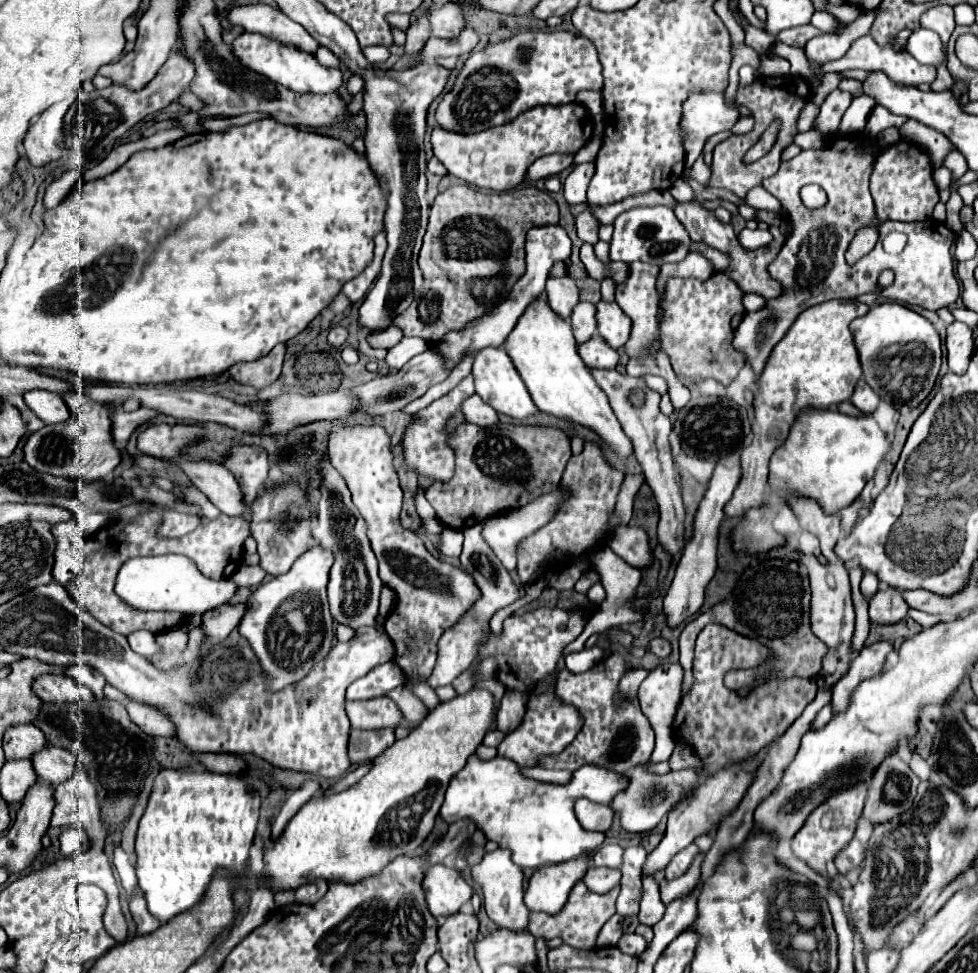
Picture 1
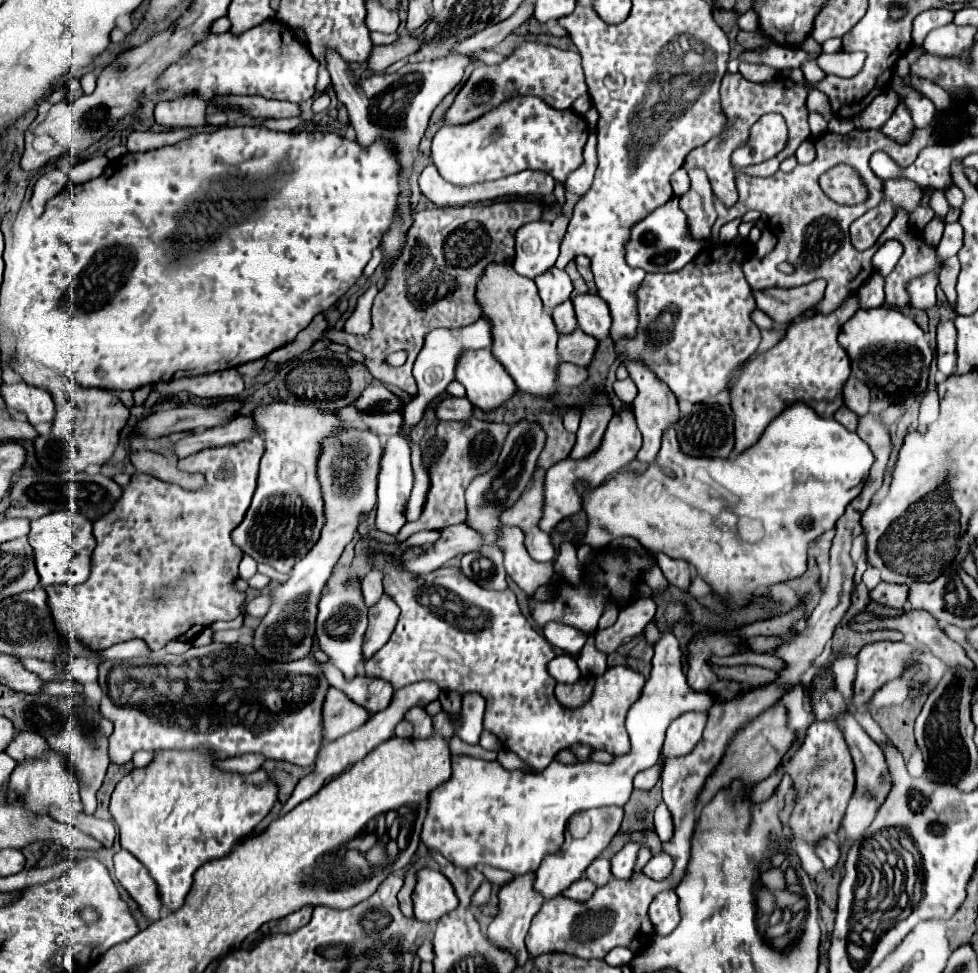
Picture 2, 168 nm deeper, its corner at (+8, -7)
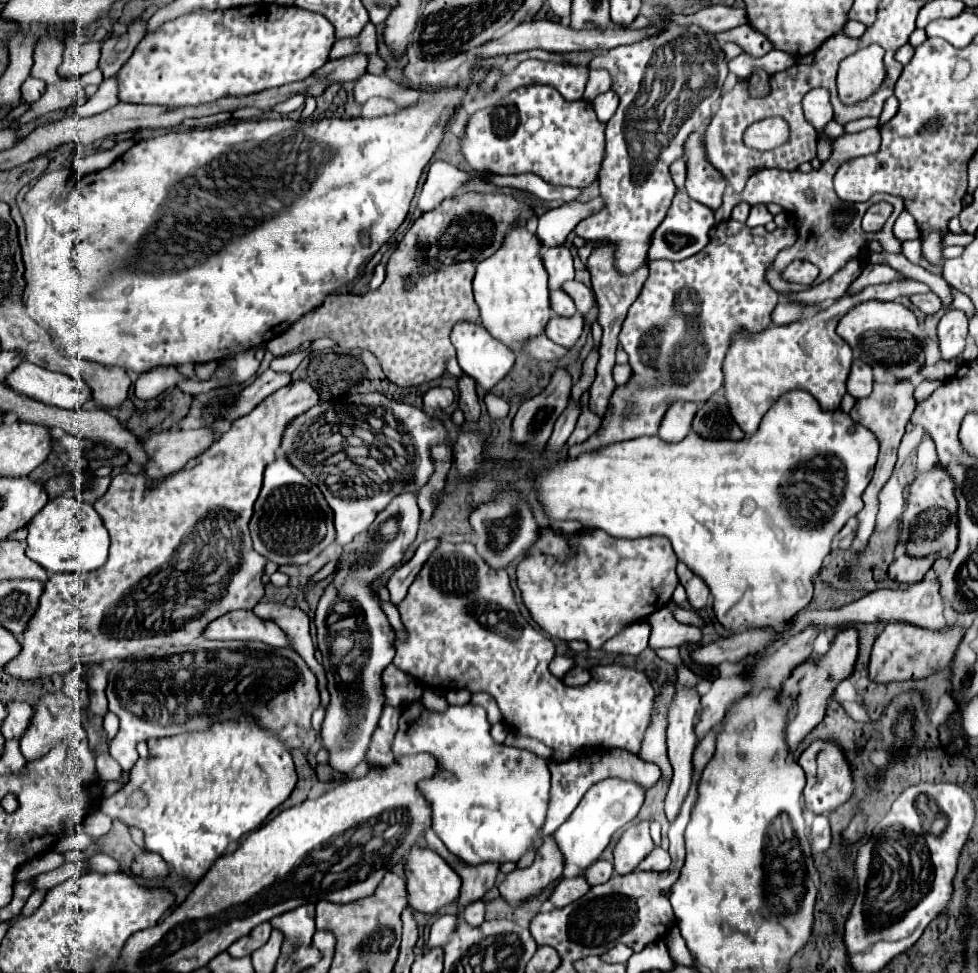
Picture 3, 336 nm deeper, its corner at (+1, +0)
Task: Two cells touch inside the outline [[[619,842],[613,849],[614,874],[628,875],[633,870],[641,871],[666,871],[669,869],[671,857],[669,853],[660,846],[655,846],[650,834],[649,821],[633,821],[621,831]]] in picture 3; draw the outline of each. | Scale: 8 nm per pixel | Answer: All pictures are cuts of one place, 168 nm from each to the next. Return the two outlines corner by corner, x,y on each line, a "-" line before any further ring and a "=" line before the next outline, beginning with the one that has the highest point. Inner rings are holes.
633,821
621,831
620,838
612,851
614,874
628,875
653,852
655,844
650,834
650,822
=
655,846
652,853
649,853
648,857
642,859
636,870
641,871
666,871
669,869
671,857
669,853
660,846

